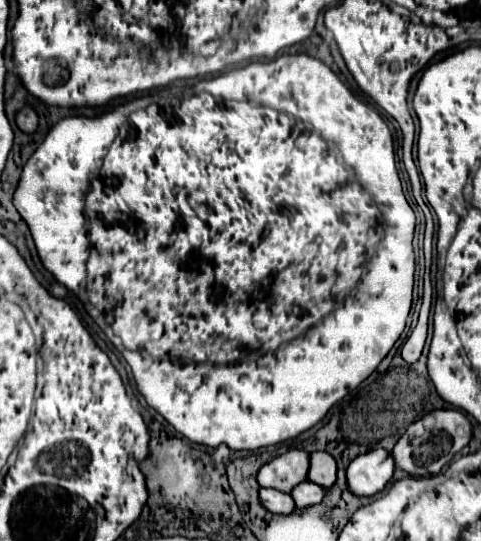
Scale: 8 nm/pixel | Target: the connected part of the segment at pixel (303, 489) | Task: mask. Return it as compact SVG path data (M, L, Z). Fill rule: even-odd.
M303 481L301 485L297 485L291 491L291 497L295 499L297 507L309 507L309 505L317 505L321 503L321 499L327 495L327 489L313 483L313 481Z

